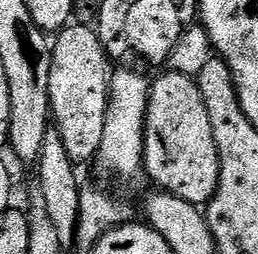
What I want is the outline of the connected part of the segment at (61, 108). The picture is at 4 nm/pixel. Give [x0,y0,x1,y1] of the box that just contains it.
[49,24,111,168]

